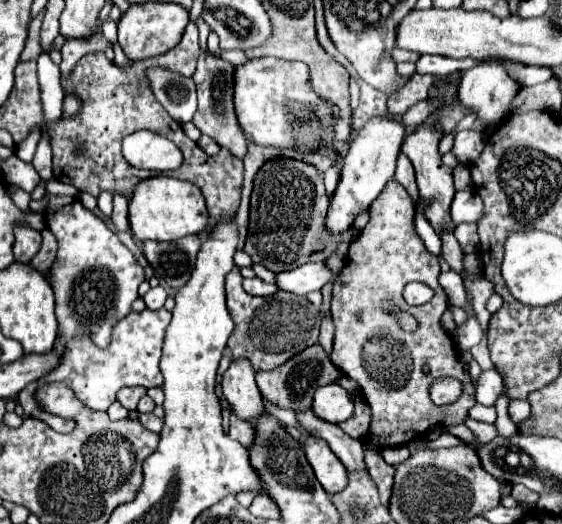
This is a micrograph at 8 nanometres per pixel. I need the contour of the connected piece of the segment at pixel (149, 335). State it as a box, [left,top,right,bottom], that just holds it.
[18,308,170,433]

